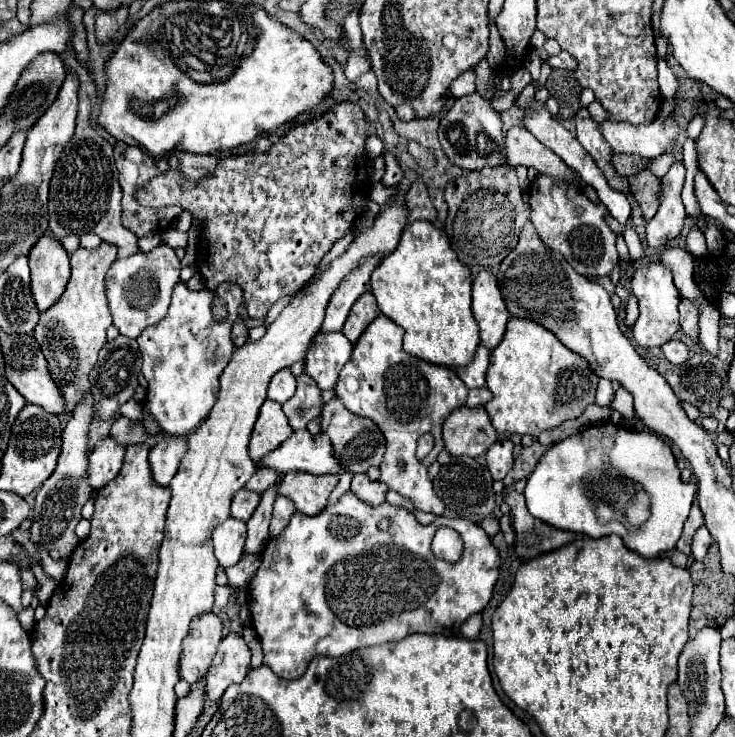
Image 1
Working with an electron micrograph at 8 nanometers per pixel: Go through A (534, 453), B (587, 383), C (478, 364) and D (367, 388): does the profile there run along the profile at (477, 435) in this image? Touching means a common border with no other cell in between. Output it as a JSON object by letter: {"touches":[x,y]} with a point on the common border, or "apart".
{"A":"apart","B":{"touches":[490,421]},"C":"apart","D":{"touches":[444,422]}}

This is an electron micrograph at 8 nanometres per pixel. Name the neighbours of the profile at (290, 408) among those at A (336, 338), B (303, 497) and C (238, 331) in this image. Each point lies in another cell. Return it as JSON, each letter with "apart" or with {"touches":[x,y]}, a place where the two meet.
{"A":{"touches":[313,380]},"B":"apart","C":"apart"}

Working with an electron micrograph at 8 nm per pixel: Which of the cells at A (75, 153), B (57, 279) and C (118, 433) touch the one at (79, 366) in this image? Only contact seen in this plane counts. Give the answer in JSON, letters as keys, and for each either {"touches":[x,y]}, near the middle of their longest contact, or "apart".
{"A":{"touches":[114,245]},"B":{"touches":[64,288]},"C":"apart"}

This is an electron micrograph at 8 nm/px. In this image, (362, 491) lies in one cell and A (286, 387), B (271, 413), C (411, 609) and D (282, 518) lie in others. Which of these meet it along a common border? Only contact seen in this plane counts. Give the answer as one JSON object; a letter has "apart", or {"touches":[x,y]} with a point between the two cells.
{"A":"apart","B":"apart","C":{"touches":[364,502]},"D":"apart"}

